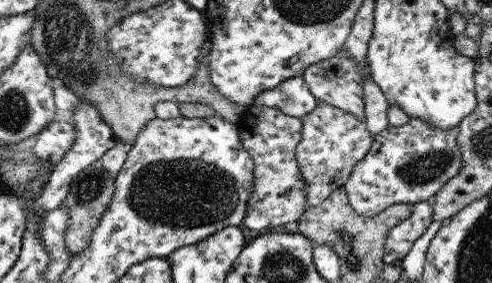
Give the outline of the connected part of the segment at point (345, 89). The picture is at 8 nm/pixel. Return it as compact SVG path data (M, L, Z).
M341 47L337 51L337 55L329 57L329 59L321 59L319 63L313 63L305 69L305 73L302 75L309 87L309 91L313 94L316 101L327 103L327 105L333 105L337 109L342 109L351 113L351 115L357 115L359 121L366 119L364 112L364 97L363 97L363 87L361 87L361 80L363 78L371 78L371 73L369 70L369 59L367 58L367 65L363 69L359 69L357 64L361 66L361 63L355 63L355 59L351 59L347 55L347 49Z

